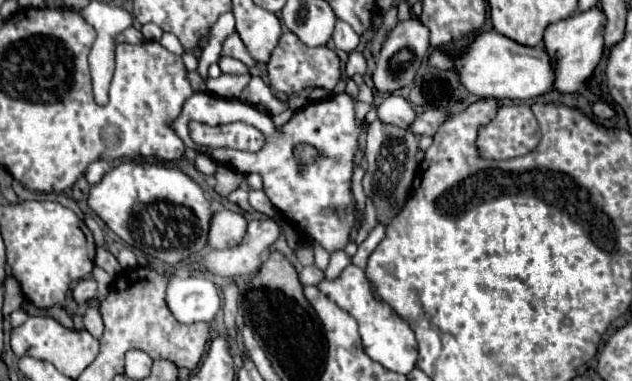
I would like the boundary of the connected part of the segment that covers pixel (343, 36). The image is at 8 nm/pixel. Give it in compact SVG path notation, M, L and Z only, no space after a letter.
M338 20L336 22L336 28L334 28L334 36L332 36L334 44L344 50L344 52L352 52L356 50L358 46L358 34L352 30L350 24L346 24L344 20Z

